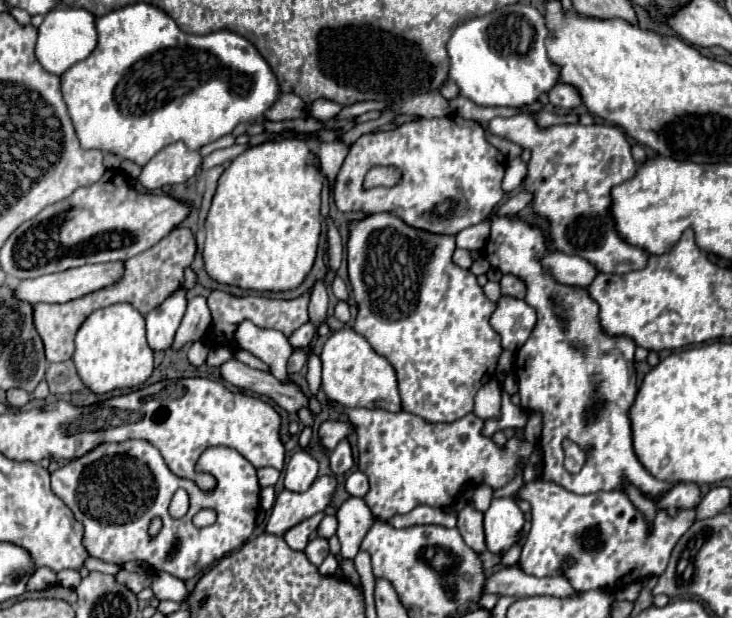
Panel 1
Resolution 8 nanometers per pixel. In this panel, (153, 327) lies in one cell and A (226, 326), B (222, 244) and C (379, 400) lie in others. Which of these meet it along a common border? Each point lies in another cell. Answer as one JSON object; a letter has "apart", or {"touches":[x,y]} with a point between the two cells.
{"A":"apart","B":"apart","C":"apart"}

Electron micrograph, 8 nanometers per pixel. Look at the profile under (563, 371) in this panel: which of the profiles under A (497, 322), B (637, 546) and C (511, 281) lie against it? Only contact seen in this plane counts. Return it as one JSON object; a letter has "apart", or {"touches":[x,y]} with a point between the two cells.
{"A":{"touches":[533,326]},"B":{"touches":[573,491]},"C":{"touches":[519,279]}}

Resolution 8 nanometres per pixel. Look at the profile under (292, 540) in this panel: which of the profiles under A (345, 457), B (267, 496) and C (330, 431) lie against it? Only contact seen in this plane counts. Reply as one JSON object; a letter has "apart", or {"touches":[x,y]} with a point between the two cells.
{"A":"apart","B":"apart","C":"apart"}

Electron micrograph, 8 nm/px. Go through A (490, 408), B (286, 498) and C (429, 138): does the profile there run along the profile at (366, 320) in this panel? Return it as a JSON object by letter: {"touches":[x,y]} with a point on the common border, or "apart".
{"A":{"touches":[477,392]},"B":"apart","C":{"touches":[412,225]}}

